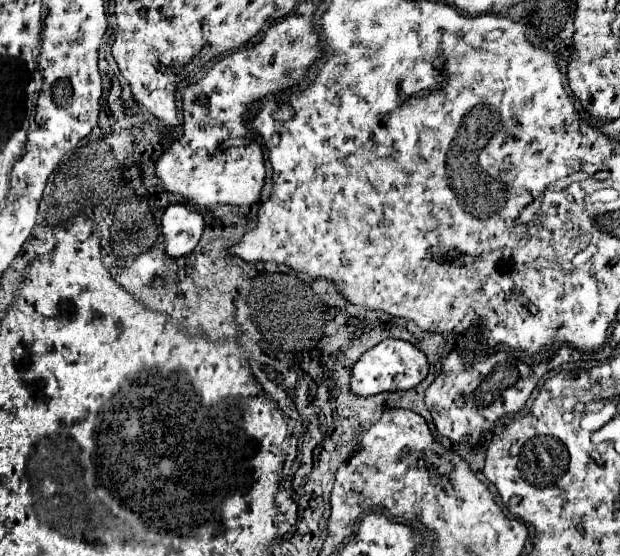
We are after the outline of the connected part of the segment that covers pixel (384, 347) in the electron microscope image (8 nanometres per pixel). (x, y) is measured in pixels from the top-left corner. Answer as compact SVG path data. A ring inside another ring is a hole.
M383 340L375 348L367 350L359 362L353 366L351 374L351 392L357 396L373 396L379 392L395 392L395 390L411 390L415 388L429 372L427 356L405 340Z

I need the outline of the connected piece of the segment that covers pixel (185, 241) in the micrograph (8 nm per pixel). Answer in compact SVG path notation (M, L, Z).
M171 204L167 206L161 228L165 234L165 248L169 256L185 256L195 250L203 230L205 222L203 216L185 204Z

